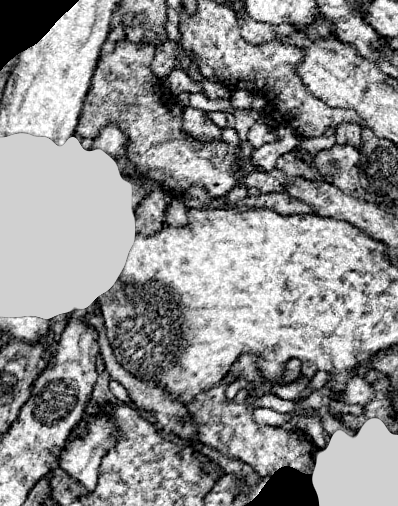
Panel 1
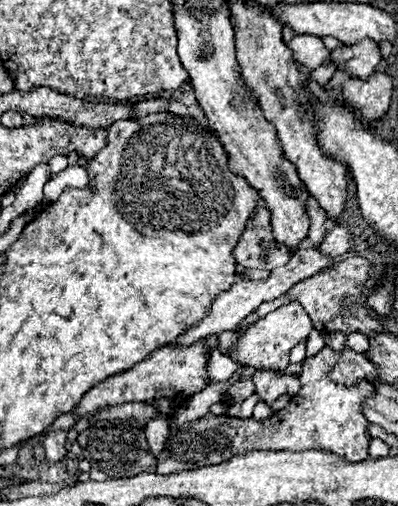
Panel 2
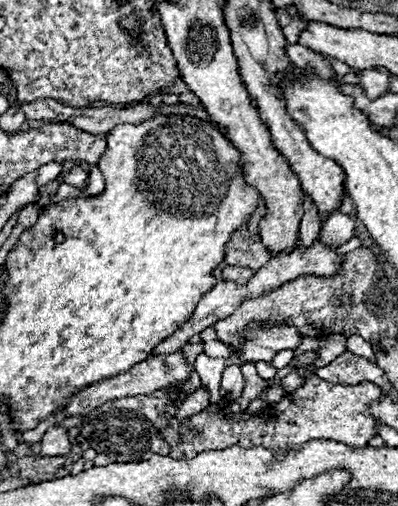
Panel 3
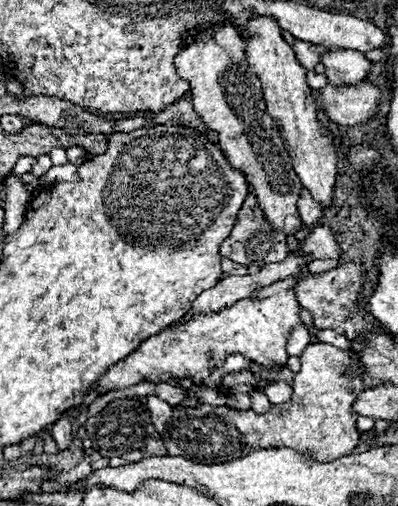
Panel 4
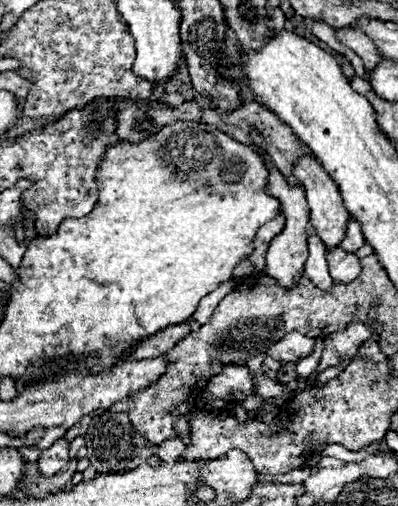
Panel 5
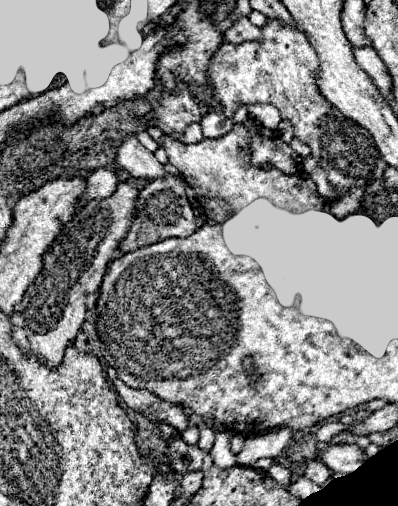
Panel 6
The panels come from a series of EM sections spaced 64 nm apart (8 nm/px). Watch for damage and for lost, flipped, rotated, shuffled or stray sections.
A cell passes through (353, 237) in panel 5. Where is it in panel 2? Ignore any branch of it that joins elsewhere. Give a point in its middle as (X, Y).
(337, 242)

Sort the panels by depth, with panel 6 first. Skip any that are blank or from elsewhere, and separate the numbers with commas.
6, 4, 2, 3, 1, 5

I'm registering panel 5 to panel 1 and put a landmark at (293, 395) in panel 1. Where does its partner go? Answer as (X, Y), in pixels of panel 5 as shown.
(28, 212)

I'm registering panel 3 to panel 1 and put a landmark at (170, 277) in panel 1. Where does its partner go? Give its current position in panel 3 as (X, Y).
(202, 217)

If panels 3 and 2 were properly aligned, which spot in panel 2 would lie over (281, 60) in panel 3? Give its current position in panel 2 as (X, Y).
(278, 54)

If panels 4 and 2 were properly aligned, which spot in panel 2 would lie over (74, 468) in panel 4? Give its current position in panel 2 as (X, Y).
(67, 478)

